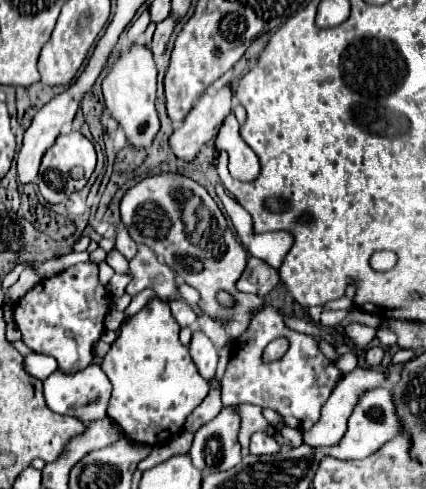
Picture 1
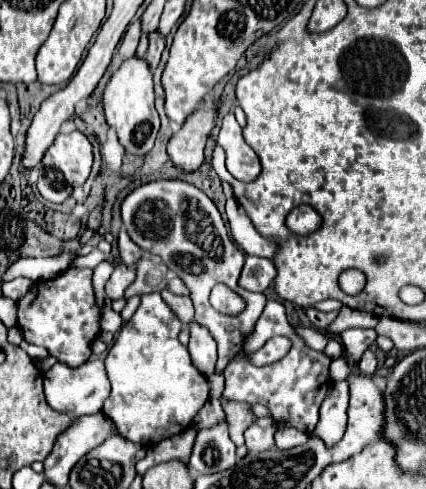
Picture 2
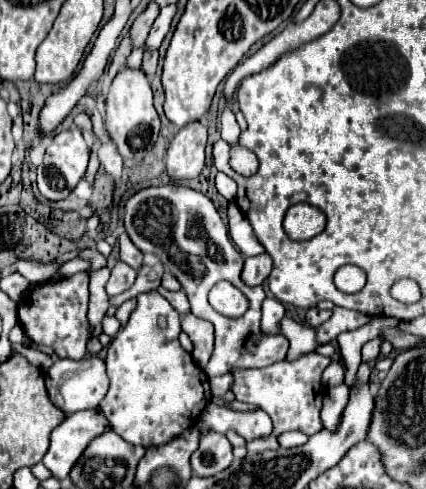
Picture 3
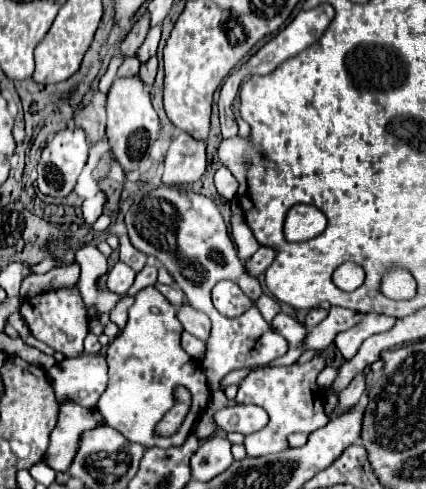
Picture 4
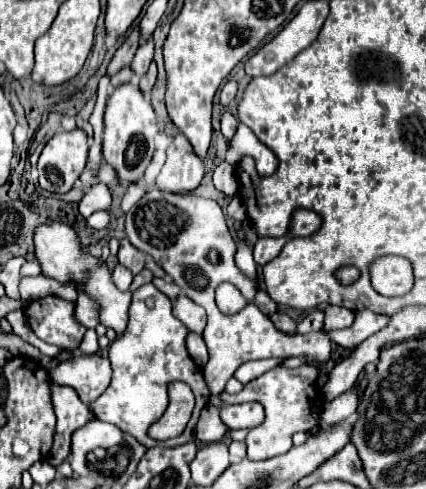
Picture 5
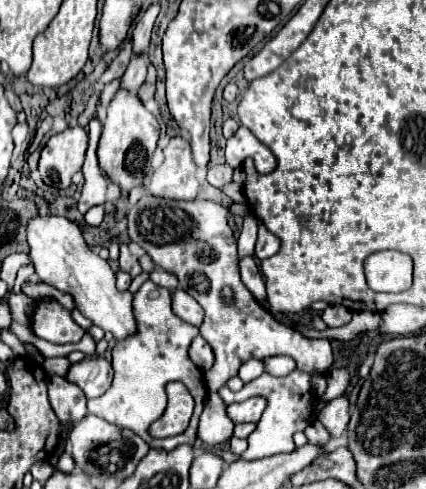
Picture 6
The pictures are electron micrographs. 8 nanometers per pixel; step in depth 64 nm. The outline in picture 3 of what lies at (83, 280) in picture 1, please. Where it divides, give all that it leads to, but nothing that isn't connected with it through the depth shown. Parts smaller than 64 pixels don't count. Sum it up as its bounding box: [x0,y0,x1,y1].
[18,272,92,360]

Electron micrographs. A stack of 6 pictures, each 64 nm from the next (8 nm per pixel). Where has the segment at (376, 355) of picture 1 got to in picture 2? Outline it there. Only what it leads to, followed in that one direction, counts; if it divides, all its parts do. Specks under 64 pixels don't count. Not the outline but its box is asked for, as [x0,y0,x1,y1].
[358,350,378,376]

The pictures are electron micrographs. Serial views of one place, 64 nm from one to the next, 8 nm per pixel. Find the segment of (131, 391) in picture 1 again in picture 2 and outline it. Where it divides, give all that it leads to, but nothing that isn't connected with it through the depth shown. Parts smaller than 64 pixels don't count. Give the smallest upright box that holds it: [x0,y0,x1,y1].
[102,294,208,446]

